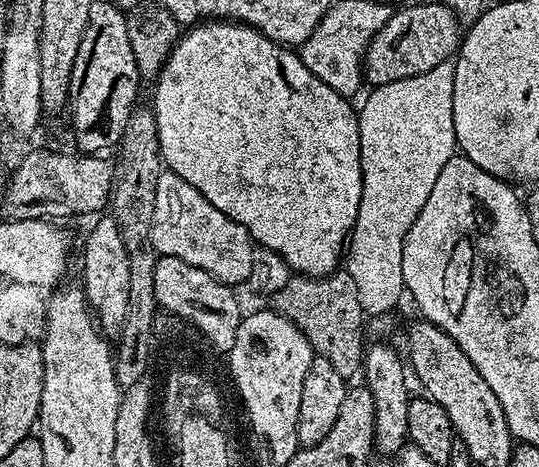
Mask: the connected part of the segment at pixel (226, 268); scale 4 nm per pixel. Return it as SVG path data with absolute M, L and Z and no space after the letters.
M163 169L160 180L156 180L156 212L152 212L152 248L159 256L176 256L176 260L184 260L184 264L192 264L234 288L237 282L245 283L249 279L255 245L254 239L239 222L224 216L224 212L213 206L199 190L192 188L188 180L180 180L180 176Z

